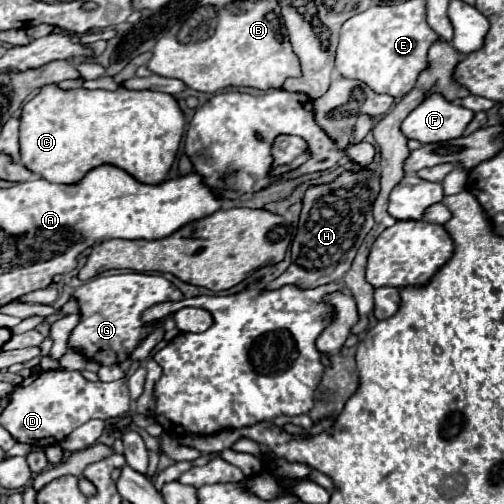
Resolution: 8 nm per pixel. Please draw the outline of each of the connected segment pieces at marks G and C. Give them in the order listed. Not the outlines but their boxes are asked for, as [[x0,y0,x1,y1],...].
[[69,272,181,364],[21,84,185,184]]

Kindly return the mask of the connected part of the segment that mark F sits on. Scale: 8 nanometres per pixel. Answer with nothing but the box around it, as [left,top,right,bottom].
[401,94,475,144]

